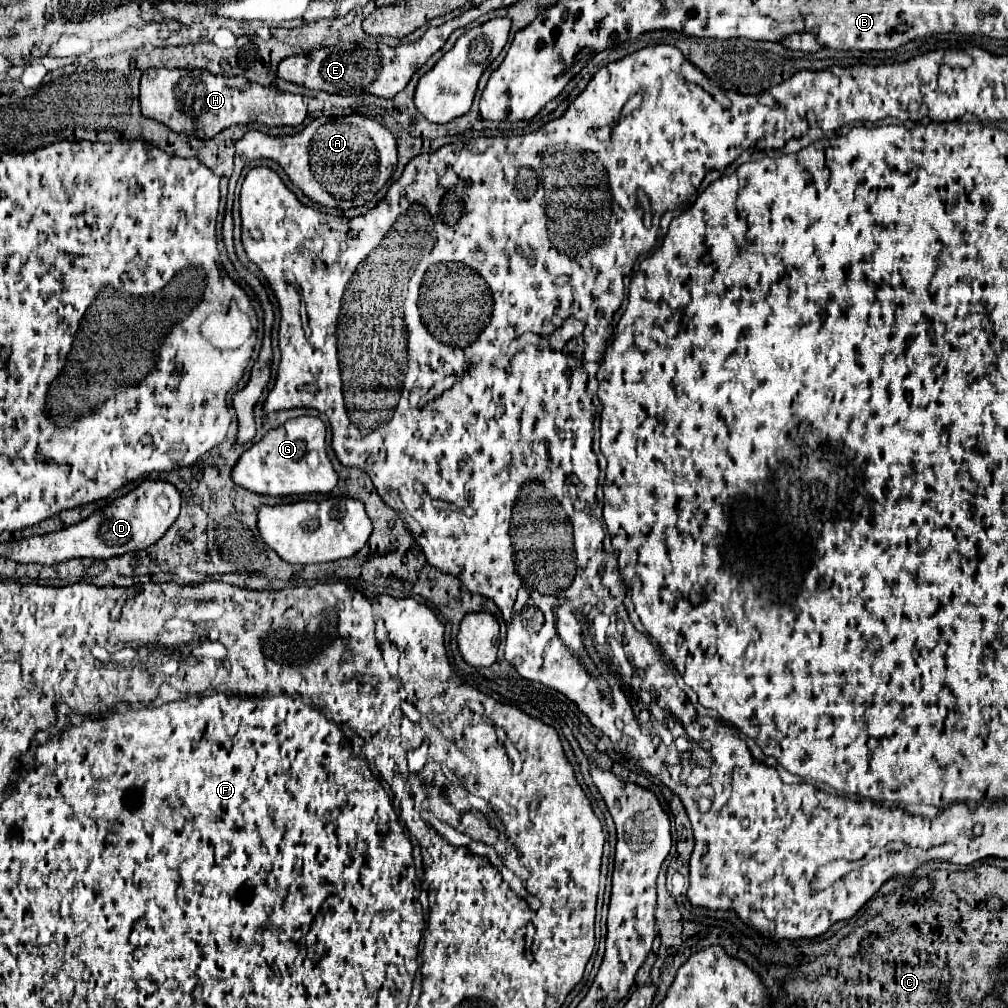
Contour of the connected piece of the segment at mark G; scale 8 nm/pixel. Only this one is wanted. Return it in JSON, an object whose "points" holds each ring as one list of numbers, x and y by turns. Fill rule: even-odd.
{"points":[[297,417,297,419,289,419,287,423,283,423,277,429,267,431,267,435,259,441,253,443,235,463,235,467,231,469,231,479,253,493,259,495,271,495,271,497,287,497,287,495,309,495,309,493,329,493,335,489,337,485,337,473,333,471,333,465,327,457,325,451,325,423,317,417]]}

